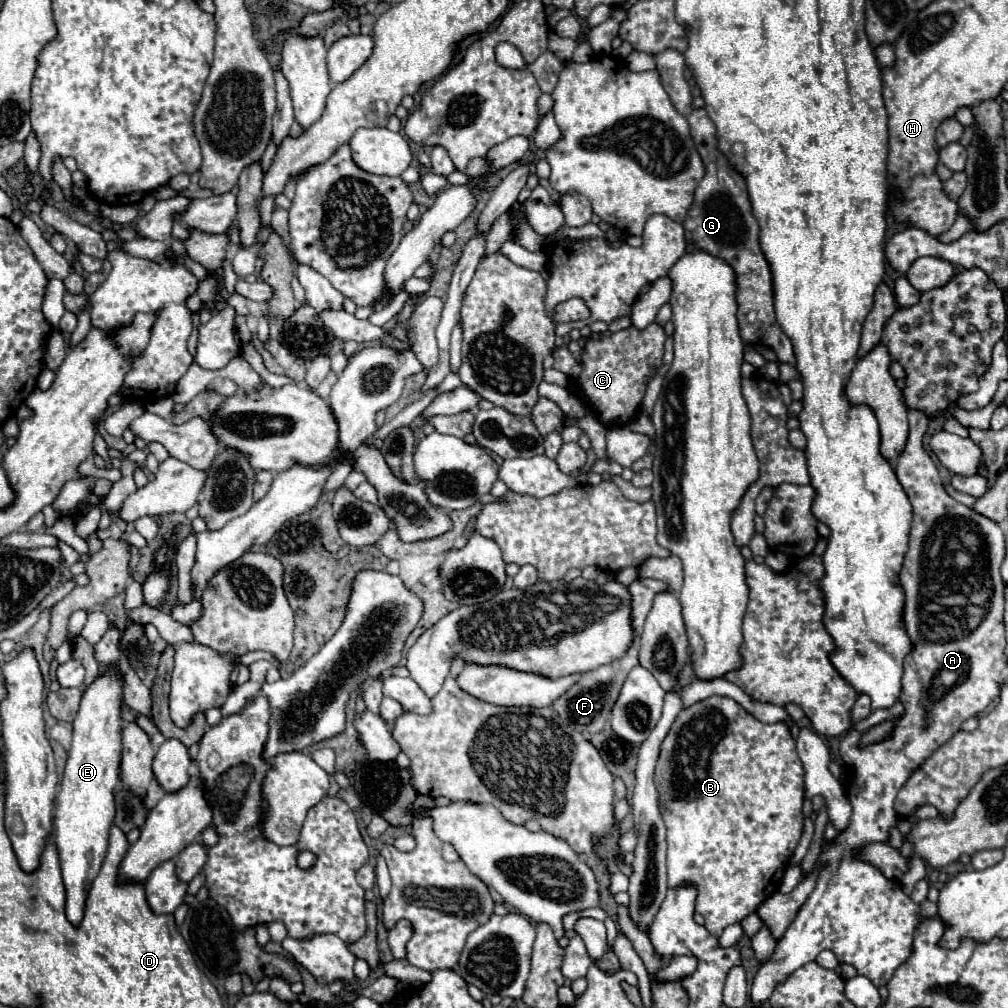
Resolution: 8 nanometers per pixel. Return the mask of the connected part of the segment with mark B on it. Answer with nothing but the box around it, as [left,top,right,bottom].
[655,696,803,936]

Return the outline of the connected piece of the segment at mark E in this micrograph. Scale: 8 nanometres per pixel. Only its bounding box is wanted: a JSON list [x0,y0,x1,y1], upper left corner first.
[55,664,123,926]

